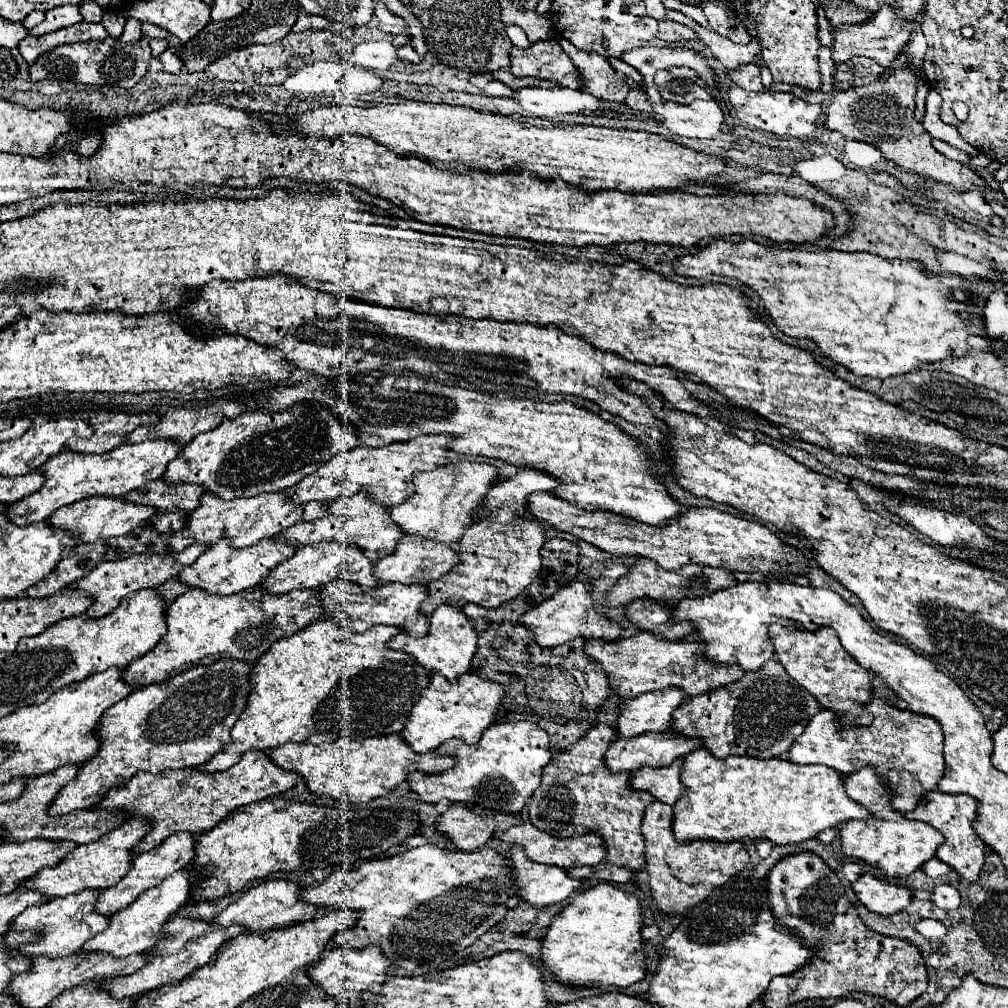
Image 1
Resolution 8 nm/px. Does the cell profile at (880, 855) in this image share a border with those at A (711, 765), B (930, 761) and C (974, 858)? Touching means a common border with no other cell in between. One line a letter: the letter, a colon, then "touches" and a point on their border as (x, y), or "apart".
A: touches (855, 802)
B: touches (887, 788)
C: touches (932, 827)

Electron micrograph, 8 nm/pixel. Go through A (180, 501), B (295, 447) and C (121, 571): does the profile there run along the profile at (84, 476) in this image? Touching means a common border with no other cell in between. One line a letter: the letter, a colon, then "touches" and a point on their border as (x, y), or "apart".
A: touches (141, 485)
B: touches (169, 461)
C: apart

